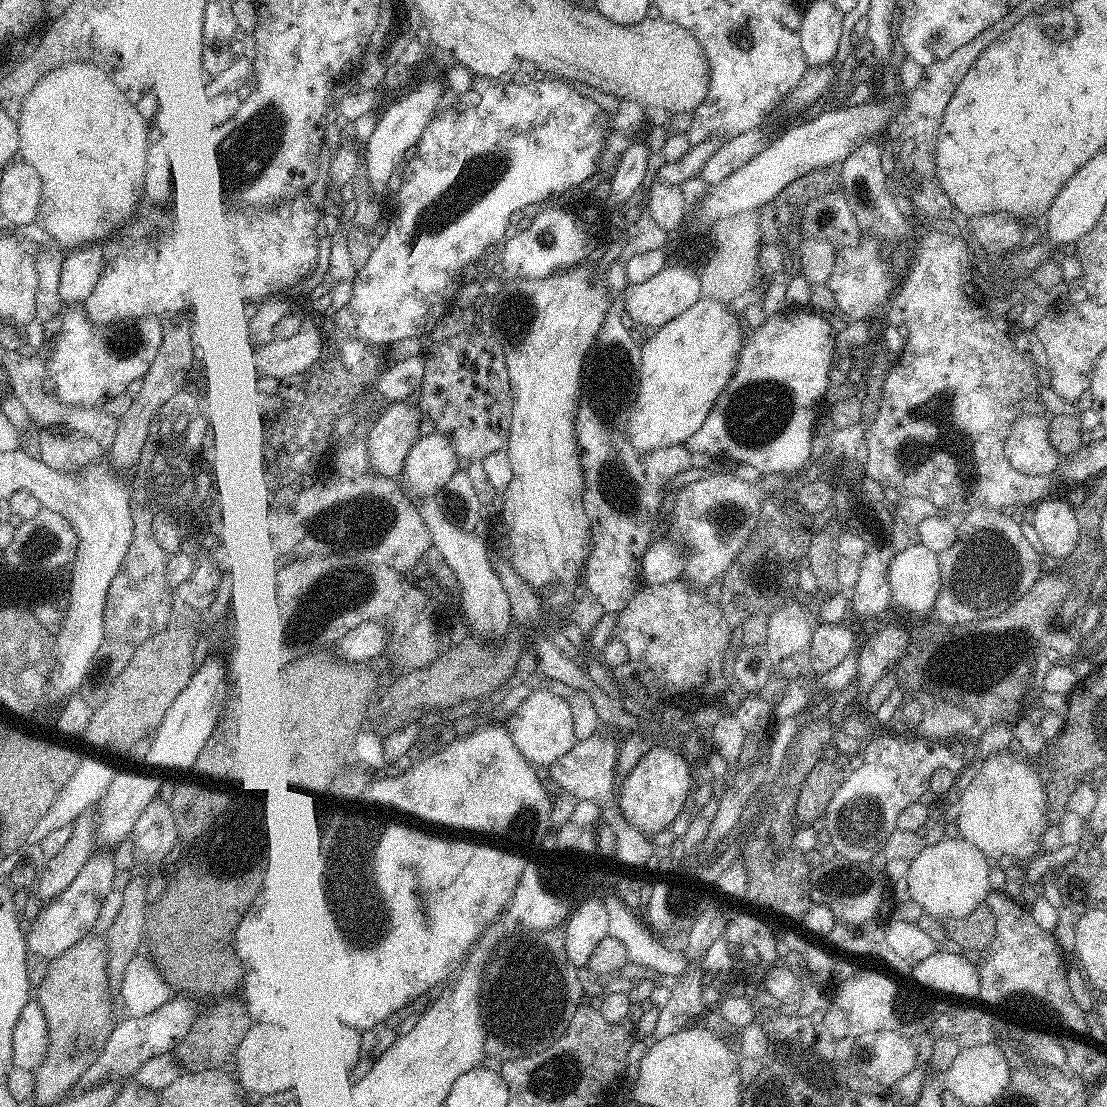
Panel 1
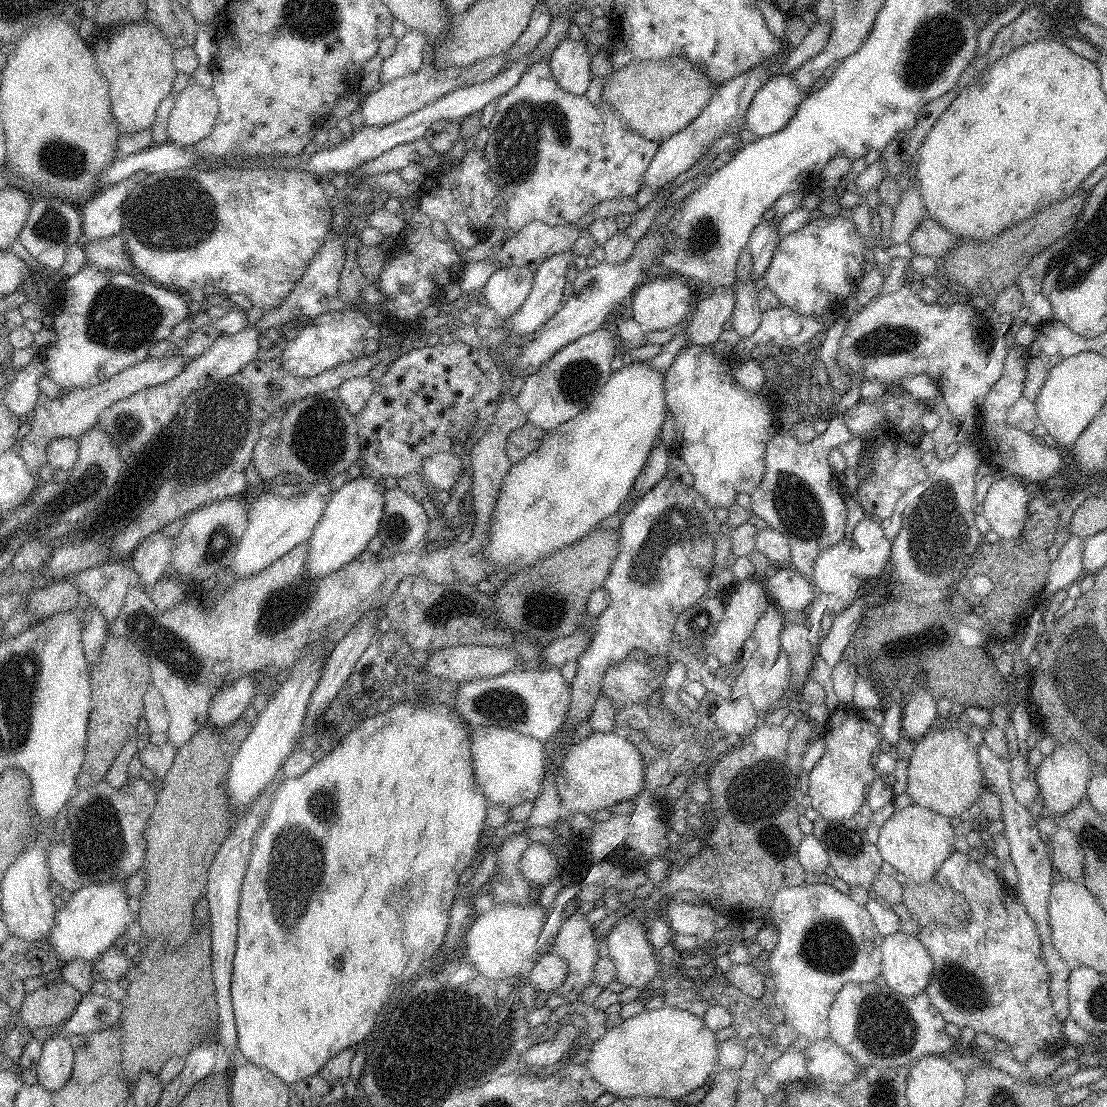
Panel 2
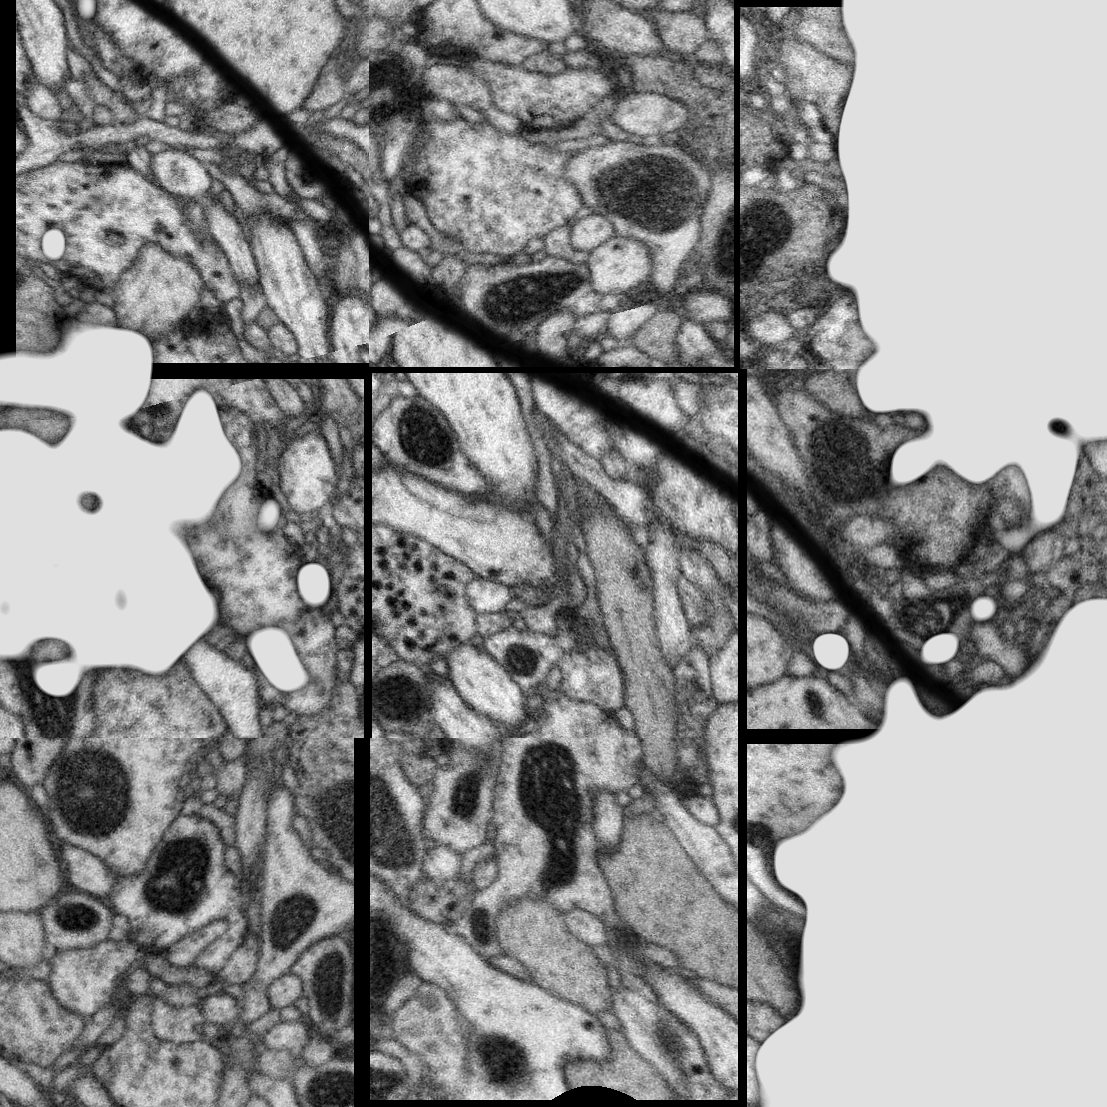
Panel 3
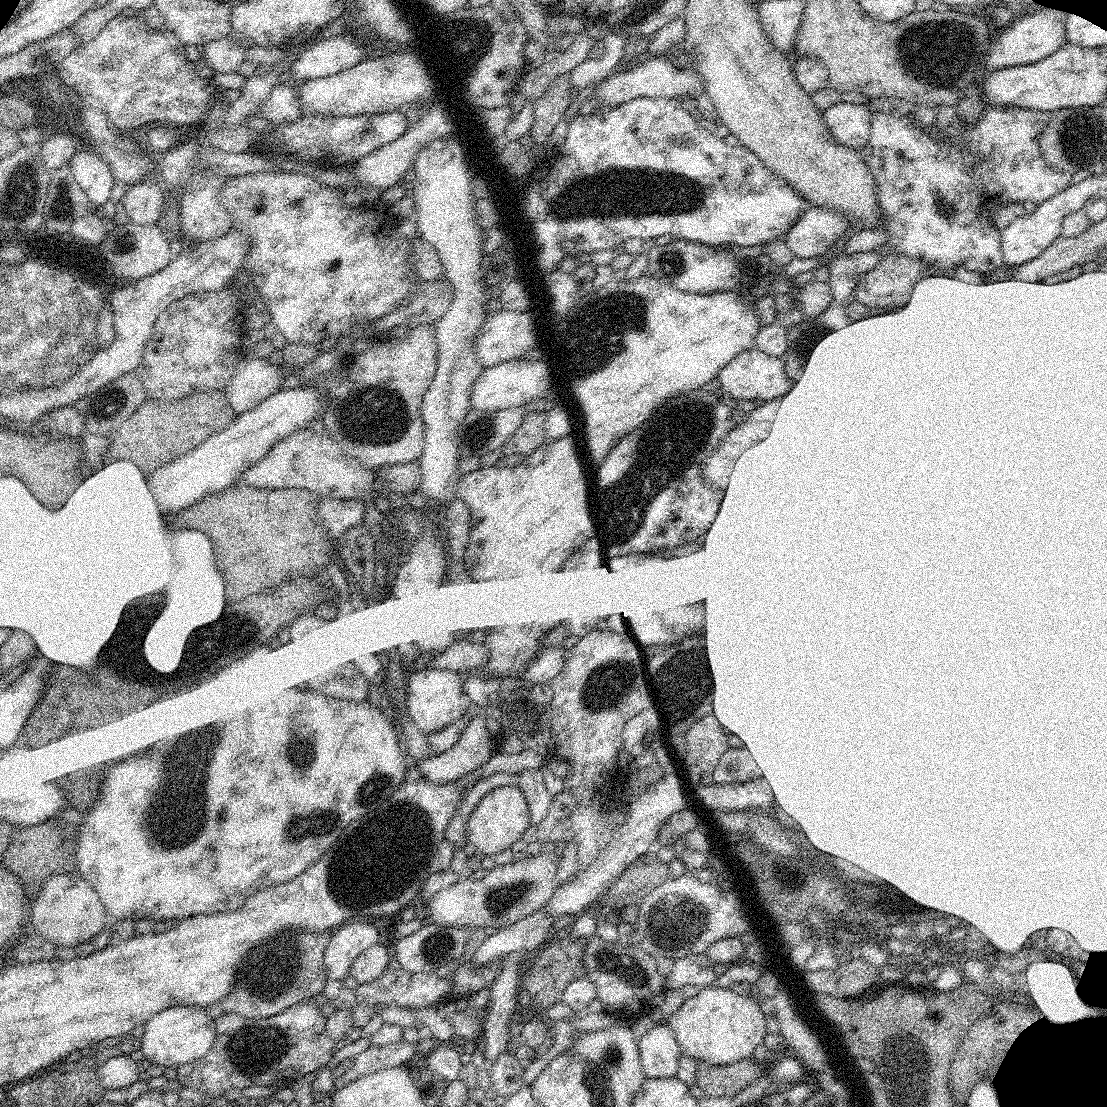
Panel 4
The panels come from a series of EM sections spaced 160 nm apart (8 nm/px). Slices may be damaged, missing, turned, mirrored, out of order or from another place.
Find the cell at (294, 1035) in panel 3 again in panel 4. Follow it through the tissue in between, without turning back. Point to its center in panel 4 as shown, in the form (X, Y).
(92, 172)

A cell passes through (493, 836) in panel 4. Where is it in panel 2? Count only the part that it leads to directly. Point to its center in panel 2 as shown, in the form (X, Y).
(602, 774)

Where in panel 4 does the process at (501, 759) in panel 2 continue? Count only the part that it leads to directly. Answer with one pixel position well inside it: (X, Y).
(434, 700)

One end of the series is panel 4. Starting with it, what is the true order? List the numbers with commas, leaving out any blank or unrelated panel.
4, 1, 3, 2

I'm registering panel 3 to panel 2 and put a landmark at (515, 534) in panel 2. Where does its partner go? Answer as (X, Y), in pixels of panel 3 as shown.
(548, 559)

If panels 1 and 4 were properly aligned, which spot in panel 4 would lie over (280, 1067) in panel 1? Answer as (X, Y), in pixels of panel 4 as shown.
(59, 914)

